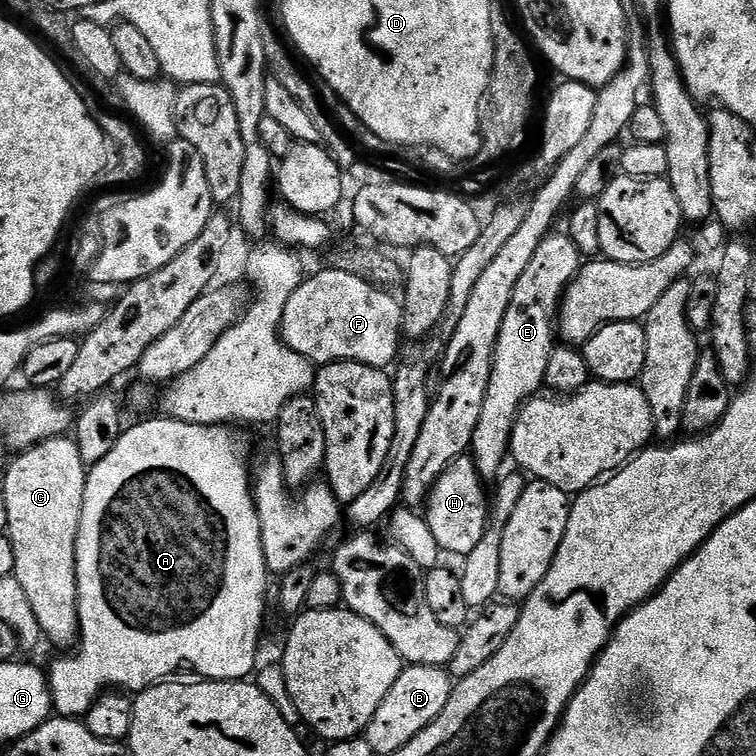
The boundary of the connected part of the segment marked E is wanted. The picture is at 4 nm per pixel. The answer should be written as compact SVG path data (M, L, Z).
M553 230L549 232L534 250L534 258L526 266L522 278L518 278L518 286L514 286L514 298L510 298L510 306L506 310L506 318L502 318L502 330L498 330L498 340L494 346L494 358L492 359L492 373L490 382L486 386L486 400L482 402L482 414L478 414L478 424L474 426L470 455L480 477L493 478L501 475L500 467L510 456L512 442L512 427L516 425L516 415L521 408L533 399L544 388L544 375L546 374L546 362L550 362L550 354L554 347L554 321L558 316L560 297L564 295L564 289L568 287L576 273L582 267L582 257L578 246L568 237L567 231Z

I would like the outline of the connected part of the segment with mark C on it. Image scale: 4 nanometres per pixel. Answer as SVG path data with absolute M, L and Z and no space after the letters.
M67 435L44 440L17 456L2 488L8 515L6 535L14 546L14 575L34 610L34 618L38 618L41 637L56 648L64 648L60 650L68 650L80 638L76 539L88 472L75 439Z

